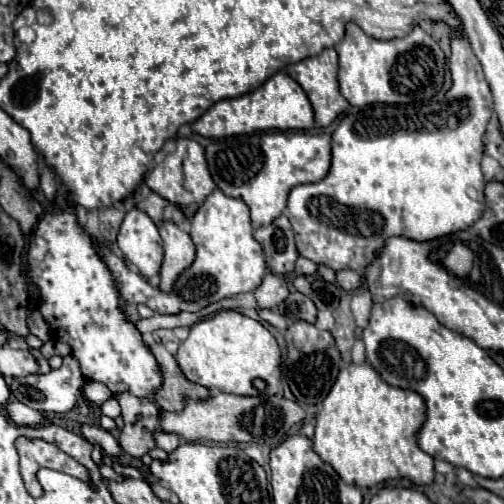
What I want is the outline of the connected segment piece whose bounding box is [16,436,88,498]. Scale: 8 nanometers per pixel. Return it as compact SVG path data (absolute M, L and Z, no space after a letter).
M18 436L16 438L16 450L20 454L20 472L26 484L26 490L38 498L42 496L42 486L36 480L36 472L40 468L50 468L58 470L76 478L88 478L88 472L84 466L80 466L74 458L64 454L60 448L54 444L42 440L42 438L26 438Z

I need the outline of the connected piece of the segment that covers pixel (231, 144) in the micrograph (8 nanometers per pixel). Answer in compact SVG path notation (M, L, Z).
M258 132L232 136L206 146L206 162L218 190L242 200L252 212L252 226L272 224L286 208L288 192L298 184L318 182L330 168L330 136L306 132Z

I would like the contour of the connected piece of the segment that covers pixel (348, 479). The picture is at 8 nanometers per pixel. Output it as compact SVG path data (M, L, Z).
M368 362L360 366L348 364L340 370L322 404L312 444L320 458L328 462L346 484L372 488L402 478L412 484L432 484L434 458L416 444L424 410L424 400L416 392L384 384Z

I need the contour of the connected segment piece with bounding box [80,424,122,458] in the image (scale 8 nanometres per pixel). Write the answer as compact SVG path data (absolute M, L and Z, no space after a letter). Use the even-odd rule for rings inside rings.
M80 424L80 432L82 432L82 438L86 438L90 444L100 446L104 450L104 454L114 456L114 458L120 456L122 450L110 432L96 428L96 426L90 426L90 424Z

